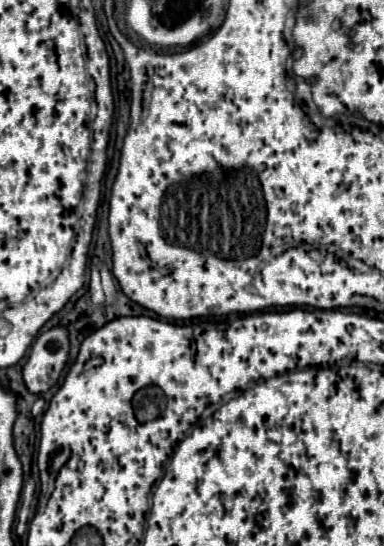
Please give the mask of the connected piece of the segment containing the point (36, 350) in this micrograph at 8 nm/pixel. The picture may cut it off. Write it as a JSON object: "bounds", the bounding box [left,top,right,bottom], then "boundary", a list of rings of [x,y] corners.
{"bounds":[23,327,69,393],"boundary":[[[53,327],[41,333],[29,351],[23,379],[31,393],[45,393],[53,387],[69,359],[69,333],[65,327]]]}

